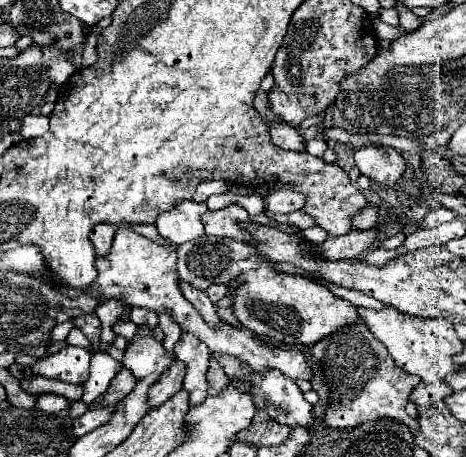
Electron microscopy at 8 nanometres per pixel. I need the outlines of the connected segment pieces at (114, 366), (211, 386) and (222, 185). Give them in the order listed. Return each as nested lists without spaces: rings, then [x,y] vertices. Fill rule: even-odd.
[[[94,353],[92,361],[90,361],[90,377],[84,383],[84,395],[82,401],[88,405],[92,403],[98,395],[102,395],[108,387],[108,383],[114,379],[114,375],[118,373],[118,369],[122,369],[122,361],[110,357],[108,353]]]
[[[210,359],[210,369],[208,369],[208,395],[216,395],[222,387],[226,387],[228,375],[224,373],[222,365],[218,359]]]
[[[208,179],[208,181],[200,181],[200,185],[196,187],[196,191],[194,191],[194,201],[198,201],[198,203],[204,203],[210,195],[214,195],[214,193],[226,193],[226,191],[230,191],[230,183],[226,183],[226,181],[212,181],[212,179]]]

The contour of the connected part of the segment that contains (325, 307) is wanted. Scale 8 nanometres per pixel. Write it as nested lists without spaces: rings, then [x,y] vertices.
[[[262,263],[258,269],[238,275],[236,283],[238,287],[230,289],[230,307],[238,323],[244,329],[258,335],[268,335],[276,341],[314,345],[326,335],[334,333],[338,327],[358,321],[356,307],[350,301],[336,297],[326,285],[304,275],[278,273],[270,263]]]

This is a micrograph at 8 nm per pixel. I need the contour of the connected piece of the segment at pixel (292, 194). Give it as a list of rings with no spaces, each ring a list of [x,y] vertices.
[[[270,191],[264,197],[264,213],[292,213],[302,209],[304,205],[304,197],[296,191]]]

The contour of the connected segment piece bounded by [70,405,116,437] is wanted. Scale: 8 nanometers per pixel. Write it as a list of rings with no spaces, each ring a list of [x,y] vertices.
[[[110,405],[110,407],[106,407],[106,409],[86,411],[84,415],[80,415],[78,419],[72,421],[72,425],[70,425],[72,435],[74,435],[74,437],[82,437],[82,435],[94,431],[96,427],[104,425],[104,423],[110,419],[110,415],[114,413],[114,409],[116,409],[116,405]]]

